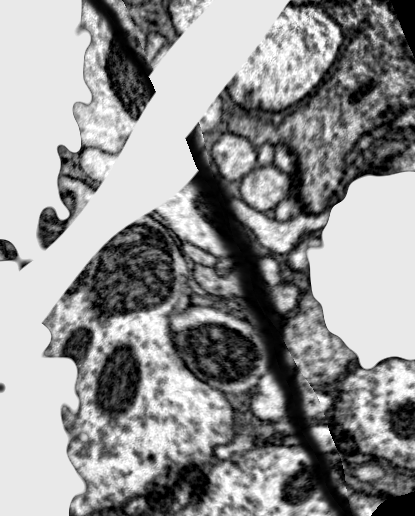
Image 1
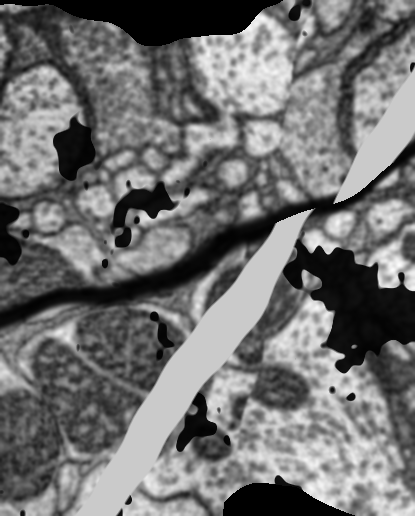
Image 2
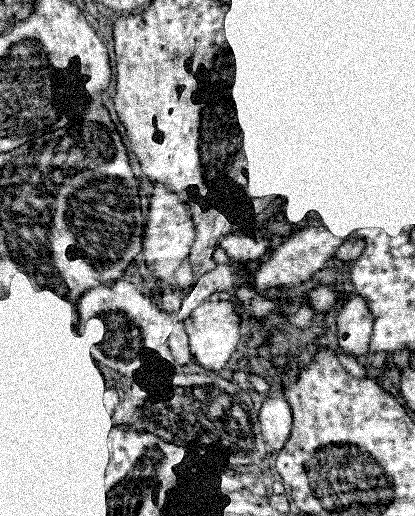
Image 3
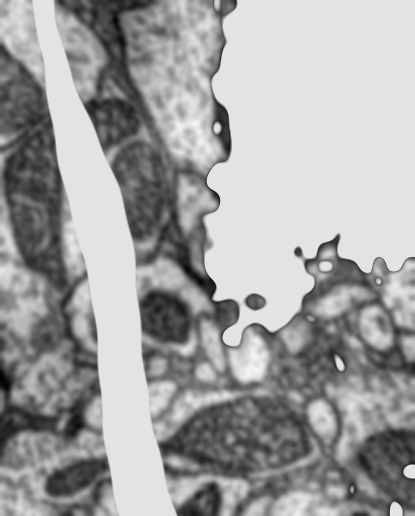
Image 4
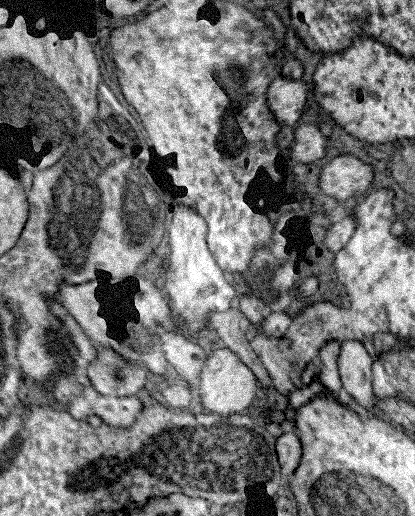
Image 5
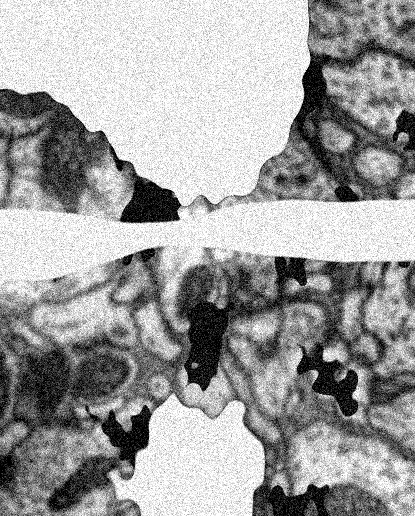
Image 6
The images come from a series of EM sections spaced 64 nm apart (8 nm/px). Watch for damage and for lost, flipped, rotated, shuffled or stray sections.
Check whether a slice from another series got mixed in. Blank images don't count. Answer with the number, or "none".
none

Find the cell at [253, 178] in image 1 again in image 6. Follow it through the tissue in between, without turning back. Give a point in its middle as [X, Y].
[378, 166]

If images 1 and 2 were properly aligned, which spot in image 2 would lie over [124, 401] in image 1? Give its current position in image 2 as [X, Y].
[299, 386]

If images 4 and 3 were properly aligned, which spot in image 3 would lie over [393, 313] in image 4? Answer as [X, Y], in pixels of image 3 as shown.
[377, 324]

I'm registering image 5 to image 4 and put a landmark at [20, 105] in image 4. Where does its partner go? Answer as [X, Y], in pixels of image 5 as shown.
[56, 119]

